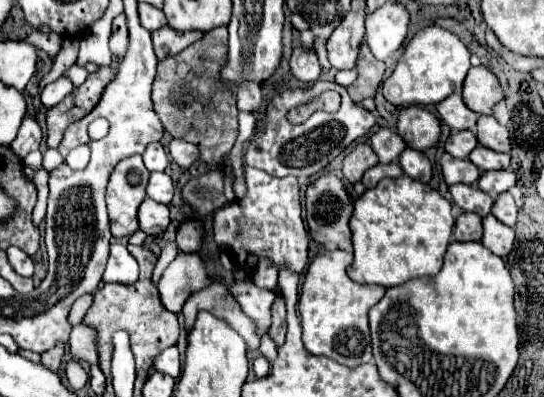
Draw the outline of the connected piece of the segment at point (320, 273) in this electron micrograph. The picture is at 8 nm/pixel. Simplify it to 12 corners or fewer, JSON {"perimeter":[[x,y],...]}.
{"perimeter":[[352,255],[308,265],[304,347],[342,365],[372,361],[368,311],[384,287],[348,277]]}

